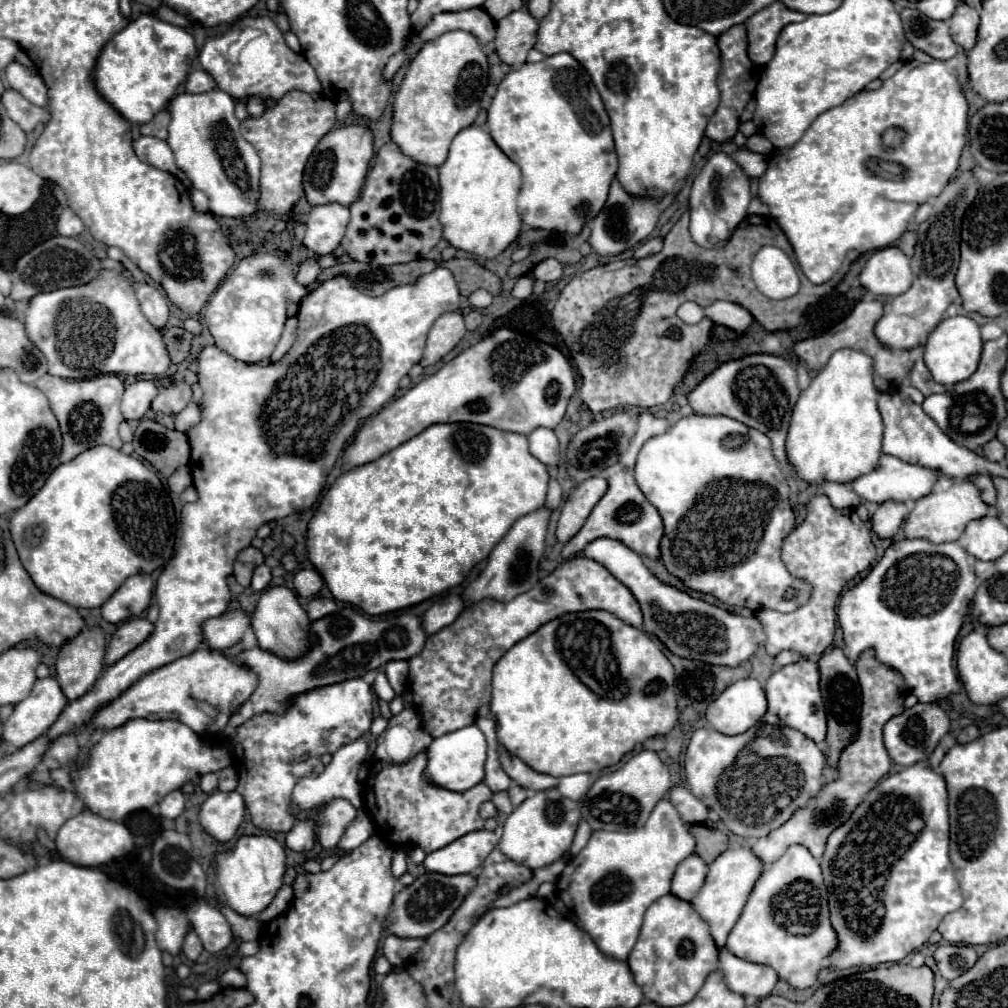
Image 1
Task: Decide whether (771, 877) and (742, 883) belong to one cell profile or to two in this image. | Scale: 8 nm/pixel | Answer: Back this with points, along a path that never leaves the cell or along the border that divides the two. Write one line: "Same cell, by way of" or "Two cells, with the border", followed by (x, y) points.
Two cells, with the border (724, 948), (731, 929), (733, 929), (738, 918), (741, 916), (753, 885), (755, 885), (761, 873), (766, 869), (766, 866)

